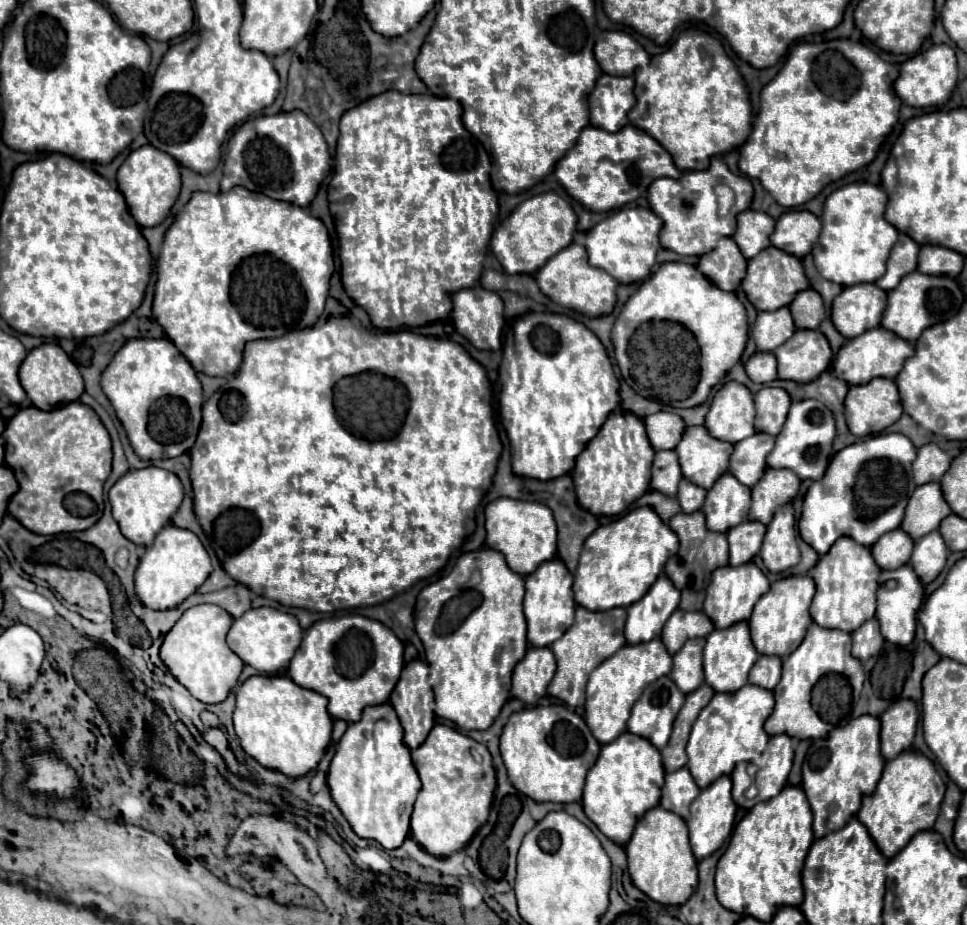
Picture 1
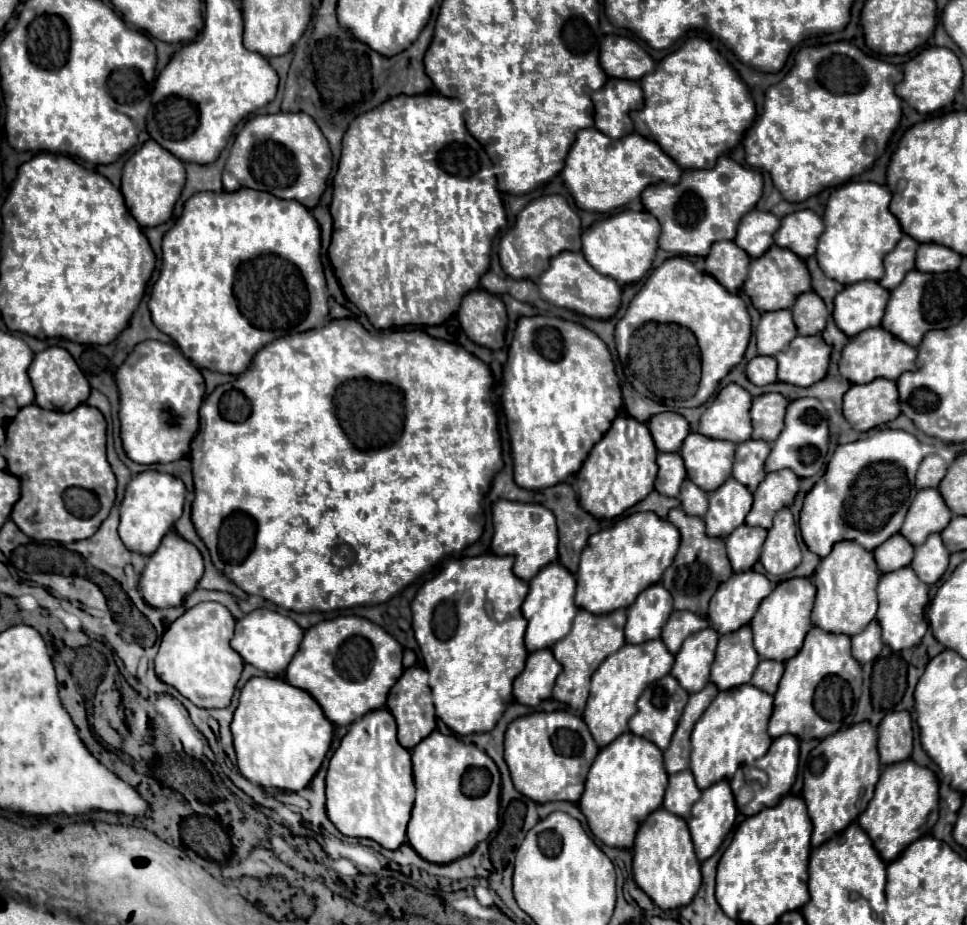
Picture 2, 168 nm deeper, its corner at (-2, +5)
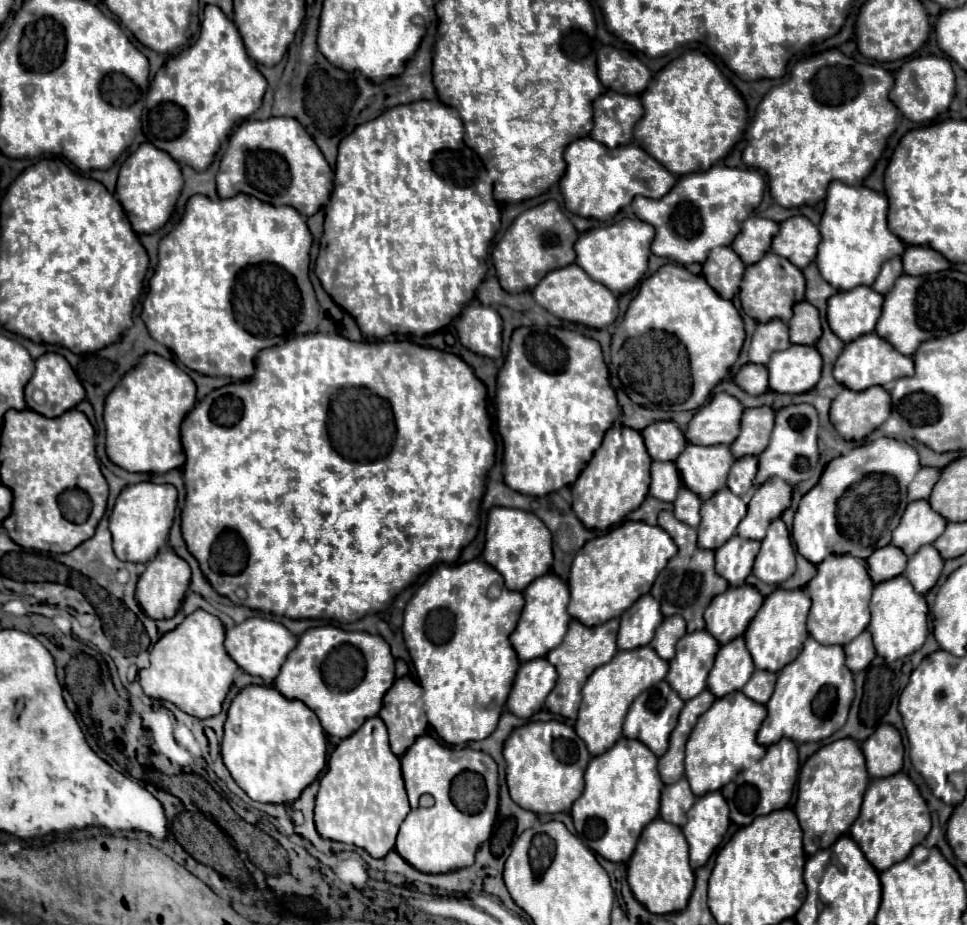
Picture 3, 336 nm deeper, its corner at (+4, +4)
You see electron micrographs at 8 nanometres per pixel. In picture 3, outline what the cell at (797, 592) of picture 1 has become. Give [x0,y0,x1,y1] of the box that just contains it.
[743,588,811,672]

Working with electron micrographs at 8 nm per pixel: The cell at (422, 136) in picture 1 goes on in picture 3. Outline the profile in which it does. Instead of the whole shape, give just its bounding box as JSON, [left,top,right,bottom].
[315,100,501,340]

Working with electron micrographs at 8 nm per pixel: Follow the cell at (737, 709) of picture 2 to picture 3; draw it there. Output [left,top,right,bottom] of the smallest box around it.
[685,692,767,796]

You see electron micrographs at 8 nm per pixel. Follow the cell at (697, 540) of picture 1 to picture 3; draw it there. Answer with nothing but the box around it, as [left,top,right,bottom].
[651,510,729,632]

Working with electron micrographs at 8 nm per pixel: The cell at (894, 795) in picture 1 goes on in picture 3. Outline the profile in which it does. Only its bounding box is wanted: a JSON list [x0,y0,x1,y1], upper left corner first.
[851,772,931,872]

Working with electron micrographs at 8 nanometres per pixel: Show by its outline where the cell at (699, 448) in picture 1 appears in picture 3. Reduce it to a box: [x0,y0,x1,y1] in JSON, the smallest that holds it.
[675,444,735,500]

